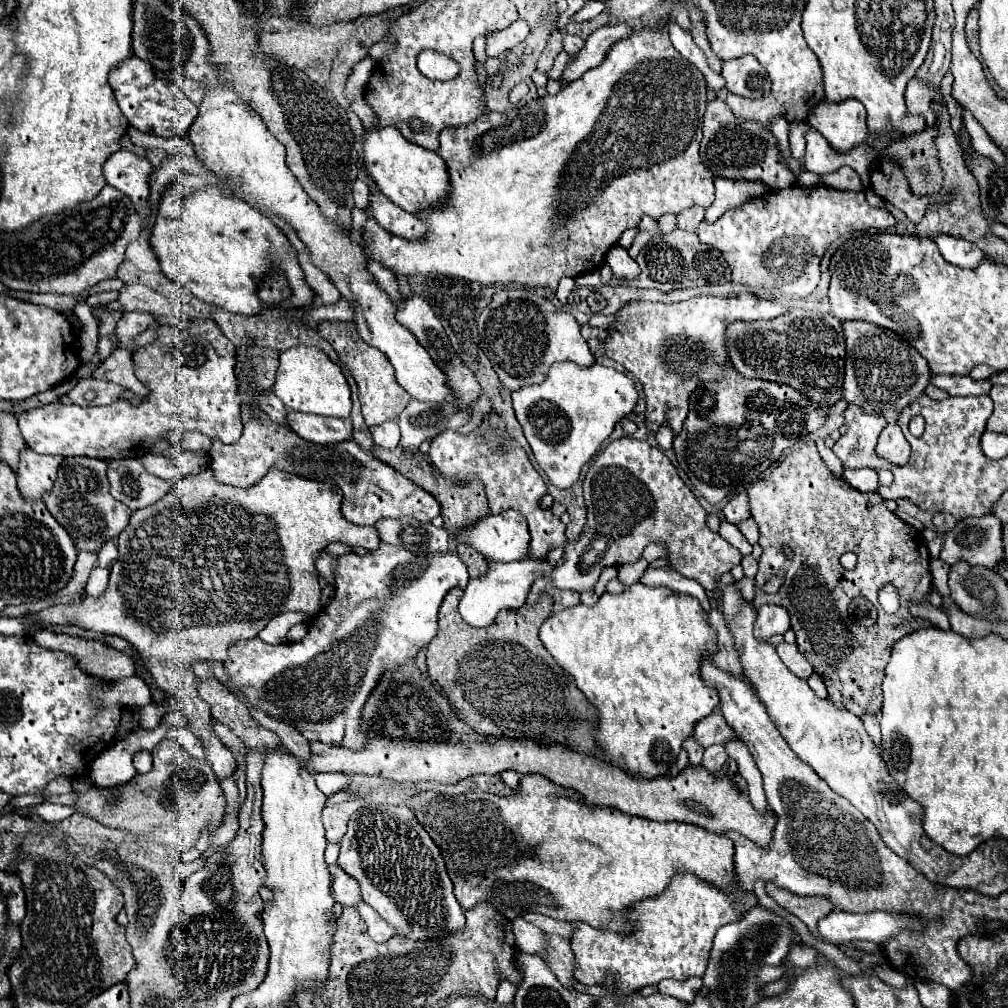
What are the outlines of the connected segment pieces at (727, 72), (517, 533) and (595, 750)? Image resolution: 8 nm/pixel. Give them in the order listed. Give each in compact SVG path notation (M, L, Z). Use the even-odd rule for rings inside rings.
M742 56L736 60L726 60L722 64L722 76L726 88L732 94L760 100L770 92L770 76L754 56Z
M508 510L498 516L486 516L462 530L456 540L462 540L482 552L492 562L514 562L528 558L530 532L526 518L518 510Z
M456 587L450 590L440 606L438 612L438 634L428 644L426 652L426 666L428 678L442 690L442 694L452 702L460 718L474 728L480 736L492 738L524 738L540 742L542 746L566 746L572 752L592 754L604 758L602 748L594 738L594 730L598 726L596 708L584 698L584 694L574 684L574 678L556 666L556 660L544 650L540 644L538 630L542 622L552 614L554 598L550 594L540 594L540 600L532 606L522 606L520 610L500 610L496 622L486 626L484 630L476 630L468 626L460 612L458 604L463 590Z

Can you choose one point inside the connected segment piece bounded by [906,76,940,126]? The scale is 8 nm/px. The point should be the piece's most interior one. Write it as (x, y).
(918, 94)

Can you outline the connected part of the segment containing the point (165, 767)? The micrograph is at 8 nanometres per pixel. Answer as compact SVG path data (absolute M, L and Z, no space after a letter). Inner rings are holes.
M168 738L158 742L152 756L154 768L148 774L138 774L128 782L128 786L122 786L122 794L118 794L116 802L110 802L102 788L92 786L82 794L76 792L72 808L104 826L134 830L136 834L146 834L148 840L164 840L170 844L176 842L188 850L196 844L206 826L222 820L226 808L222 788L216 782L208 762L192 758L184 748Z

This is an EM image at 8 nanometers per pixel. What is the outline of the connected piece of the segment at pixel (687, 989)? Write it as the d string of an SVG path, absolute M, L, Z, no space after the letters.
M688 978L684 982L676 982L676 980L664 980L660 982L660 992L674 996L678 1000L684 1002L692 1002L694 1000L694 990L702 988L702 978Z

